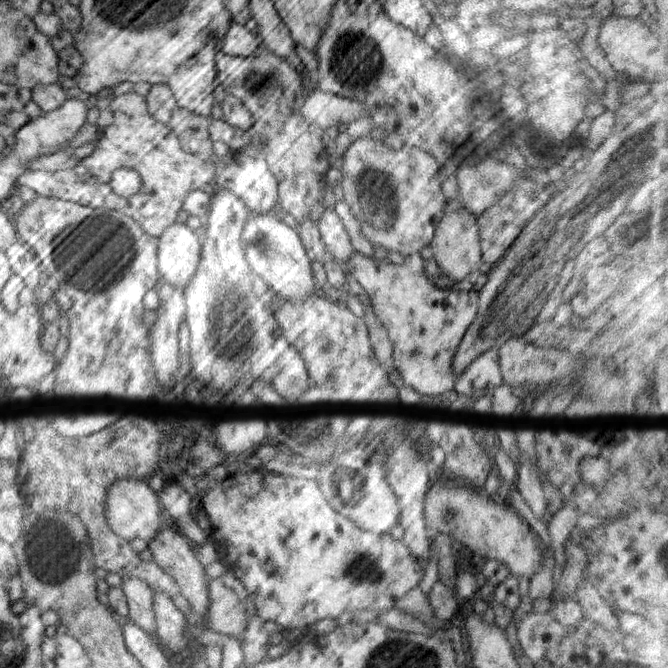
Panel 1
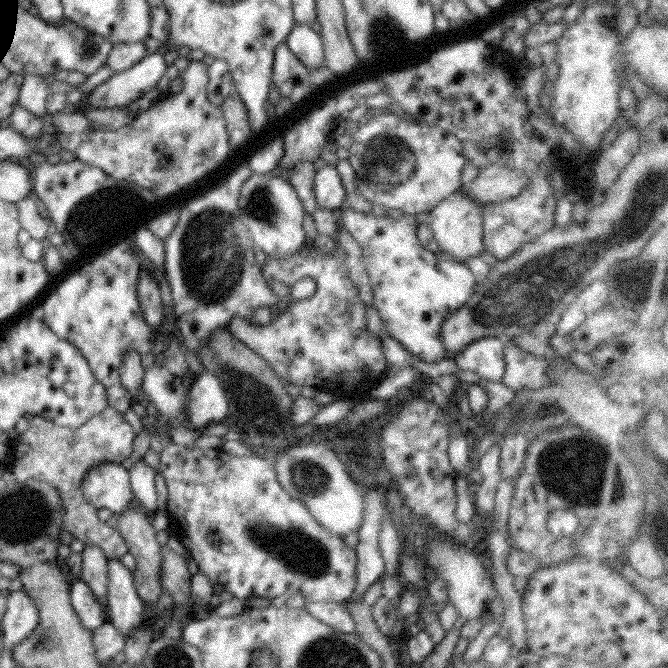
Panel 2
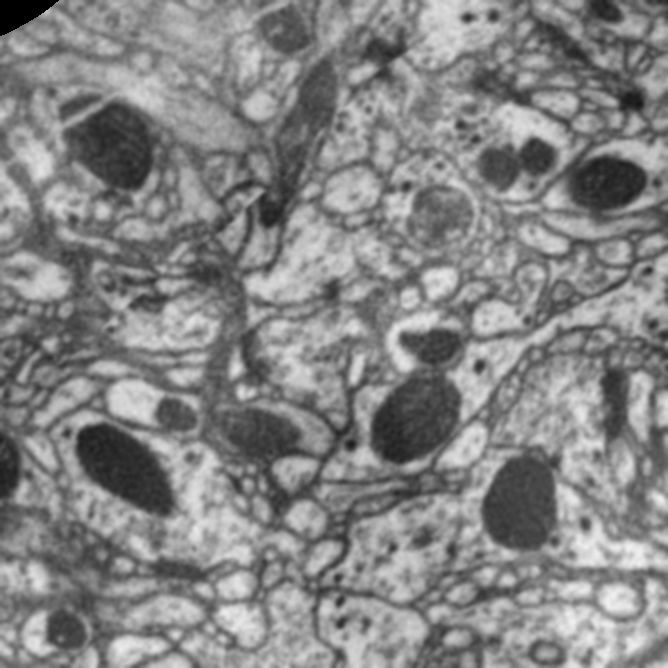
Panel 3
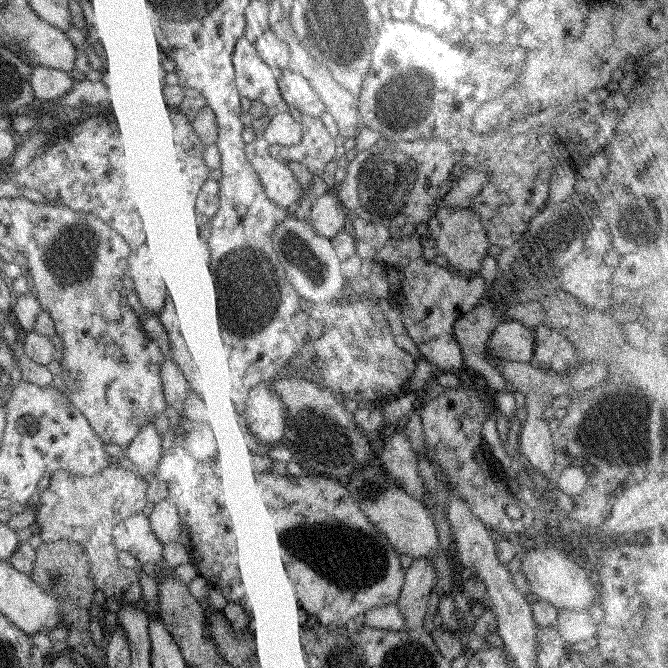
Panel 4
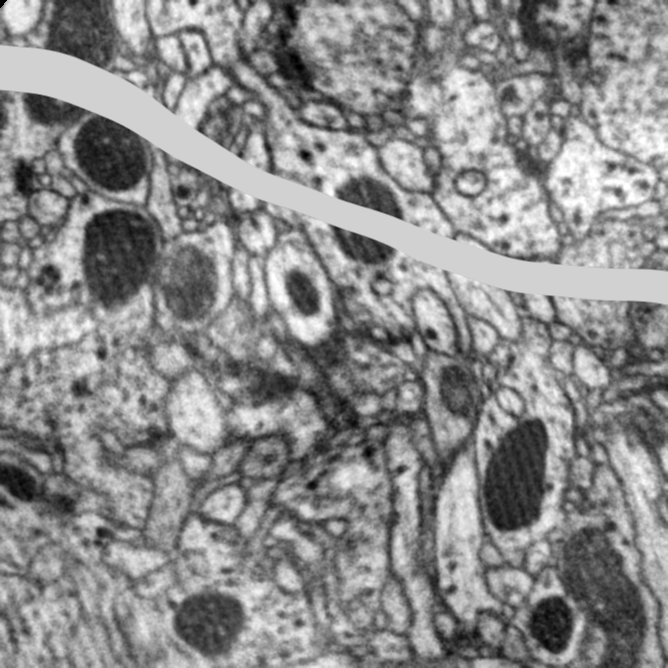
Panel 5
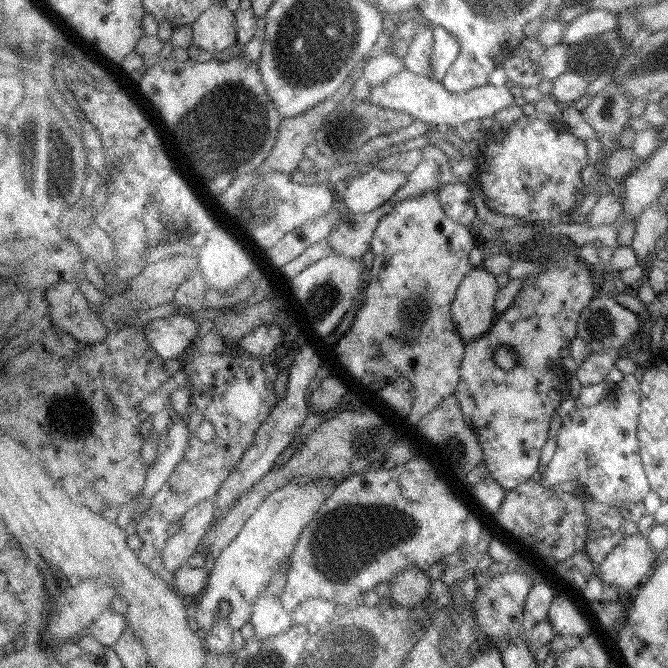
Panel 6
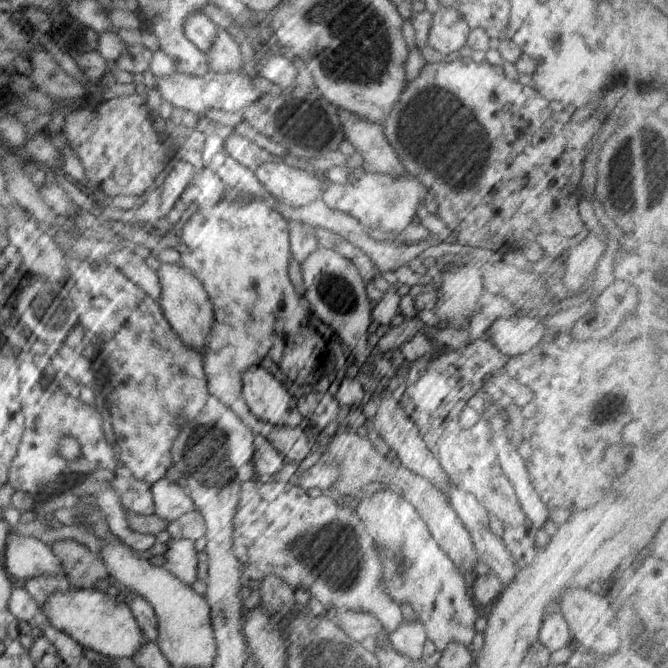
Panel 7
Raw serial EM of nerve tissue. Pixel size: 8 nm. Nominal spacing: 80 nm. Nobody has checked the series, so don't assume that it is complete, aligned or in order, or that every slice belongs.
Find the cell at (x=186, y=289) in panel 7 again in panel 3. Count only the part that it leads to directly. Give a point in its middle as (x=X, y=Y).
(x=467, y=447)

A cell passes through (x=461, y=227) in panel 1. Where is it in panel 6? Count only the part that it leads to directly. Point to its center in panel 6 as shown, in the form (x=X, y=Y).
(x=226, y=257)

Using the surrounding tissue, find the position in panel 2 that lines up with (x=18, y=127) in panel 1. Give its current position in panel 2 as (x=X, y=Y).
(x=83, y=87)

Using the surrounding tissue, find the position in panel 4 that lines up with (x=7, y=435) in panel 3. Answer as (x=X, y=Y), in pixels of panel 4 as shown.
(x=416, y=638)

